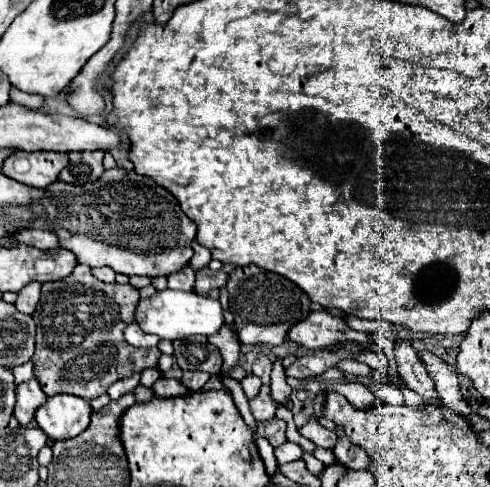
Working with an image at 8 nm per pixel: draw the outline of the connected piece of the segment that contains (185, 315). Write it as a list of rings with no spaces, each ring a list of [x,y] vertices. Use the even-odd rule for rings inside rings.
[[[163,289],[157,291],[151,299],[141,299],[135,311],[135,321],[141,325],[145,333],[153,333],[161,339],[169,341],[187,341],[193,335],[213,335],[217,333],[225,319],[223,319],[223,309],[217,299],[211,299],[207,295],[197,295],[197,293],[187,293],[187,291],[173,291],[173,289]]]

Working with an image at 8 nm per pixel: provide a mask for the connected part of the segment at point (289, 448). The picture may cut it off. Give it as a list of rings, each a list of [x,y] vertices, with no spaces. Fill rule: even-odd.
[[[285,441],[281,447],[275,449],[275,457],[277,457],[279,465],[297,461],[297,459],[301,459],[301,455],[303,455],[303,449],[297,443],[291,443],[291,441]]]

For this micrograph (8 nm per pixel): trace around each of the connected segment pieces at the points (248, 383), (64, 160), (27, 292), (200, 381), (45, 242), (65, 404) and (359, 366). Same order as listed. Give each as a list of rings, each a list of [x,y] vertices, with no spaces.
[[[247,375],[241,379],[241,387],[247,395],[247,399],[253,399],[257,393],[259,393],[259,387],[261,387],[261,379],[255,377],[255,375]]]
[[[13,151],[5,161],[1,173],[7,177],[25,183],[29,187],[45,189],[57,181],[59,173],[69,165],[67,153],[51,153],[51,151]]]
[[[29,283],[19,291],[15,307],[21,313],[29,313],[31,315],[35,311],[37,303],[39,303],[39,295],[41,295],[41,283]]]
[[[183,371],[183,377],[181,377],[181,383],[187,387],[189,393],[201,391],[207,381],[209,381],[209,375],[207,373],[199,373],[199,371]]]
[[[41,229],[19,231],[19,233],[13,233],[13,237],[21,243],[27,243],[27,245],[33,245],[39,249],[59,249],[61,247],[57,241],[57,235],[53,235],[49,231],[41,231]]]
[[[53,395],[37,409],[35,421],[53,441],[73,439],[89,427],[91,405],[75,395]]]
[[[355,359],[339,361],[335,367],[337,367],[339,371],[343,371],[345,375],[371,375],[371,377],[373,377],[371,367],[365,365],[365,363],[359,363],[359,361],[355,361]]]

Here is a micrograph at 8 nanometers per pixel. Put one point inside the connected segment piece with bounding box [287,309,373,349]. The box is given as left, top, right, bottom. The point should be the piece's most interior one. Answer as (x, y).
(321, 329)

